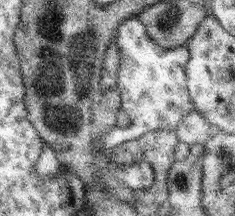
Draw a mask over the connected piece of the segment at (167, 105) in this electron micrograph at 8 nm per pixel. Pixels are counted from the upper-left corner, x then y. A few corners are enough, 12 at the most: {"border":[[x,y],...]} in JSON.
{"border":[[137,16],[121,22],[125,128],[98,136],[106,160],[194,111],[186,44],[163,48]]}

